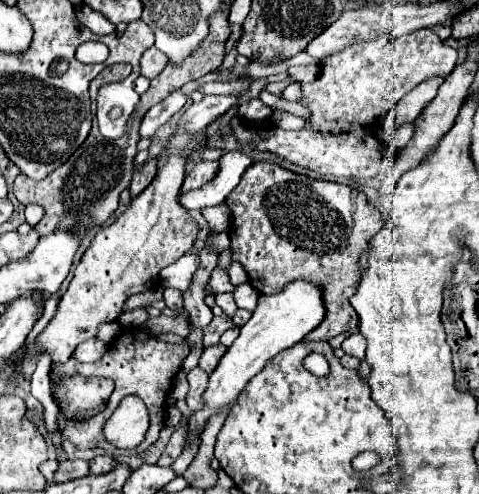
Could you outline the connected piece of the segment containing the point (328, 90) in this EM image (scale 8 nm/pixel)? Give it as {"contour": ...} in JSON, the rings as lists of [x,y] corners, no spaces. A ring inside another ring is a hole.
{"contour":[[[429,28],[401,38],[381,36],[371,42],[357,42],[341,54],[329,56],[321,66],[317,82],[303,84],[303,104],[309,106],[313,114],[307,118],[303,130],[273,130],[269,138],[259,138],[251,126],[235,118],[235,136],[241,142],[253,142],[257,150],[273,152],[319,174],[359,180],[360,185],[381,185],[378,174],[389,148],[377,140],[377,130],[383,122],[381,116],[395,110],[399,100],[421,82],[451,74],[456,64],[457,50],[445,46]],[[347,142],[355,142],[355,146],[347,146]]]}

